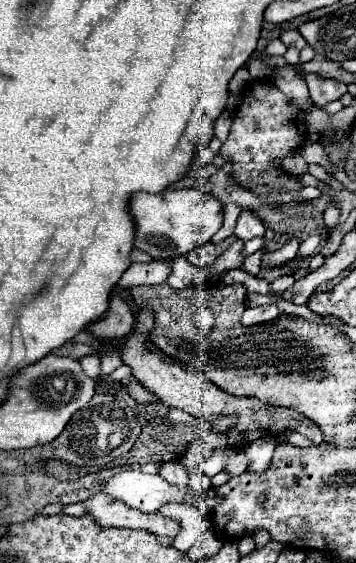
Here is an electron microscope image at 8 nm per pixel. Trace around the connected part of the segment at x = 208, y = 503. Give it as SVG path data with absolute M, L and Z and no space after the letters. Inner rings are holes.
M124 470L124 472L118 472L114 474L104 490L102 490L106 496L110 496L112 500L120 500L124 504L128 504L130 508L136 508L144 514L152 514L156 512L162 504L166 502L186 502L188 505L193 505L195 508L201 512L201 516L208 517L208 512L214 508L214 504L218 502L214 498L214 490L206 490L203 493L192 492L192 490L180 490L176 486L170 486L160 474L144 474L144 472L138 472L138 470Z

